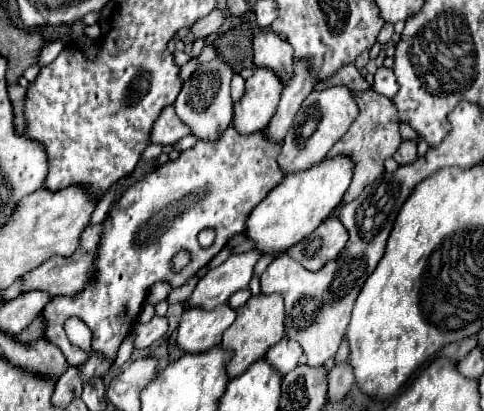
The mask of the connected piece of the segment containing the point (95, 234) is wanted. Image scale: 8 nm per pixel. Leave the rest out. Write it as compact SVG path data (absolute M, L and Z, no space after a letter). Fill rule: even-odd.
M101 224L97 226L89 226L87 230L83 230L83 240L79 244L79 252L75 252L75 256L53 256L51 260L45 260L39 268L27 272L23 276L23 284L21 284L21 292L29 292L29 290L43 290L49 296L73 296L77 292L81 292L85 288L85 284L89 282L89 274L93 268L93 260L97 254L97 244L101 240Z

